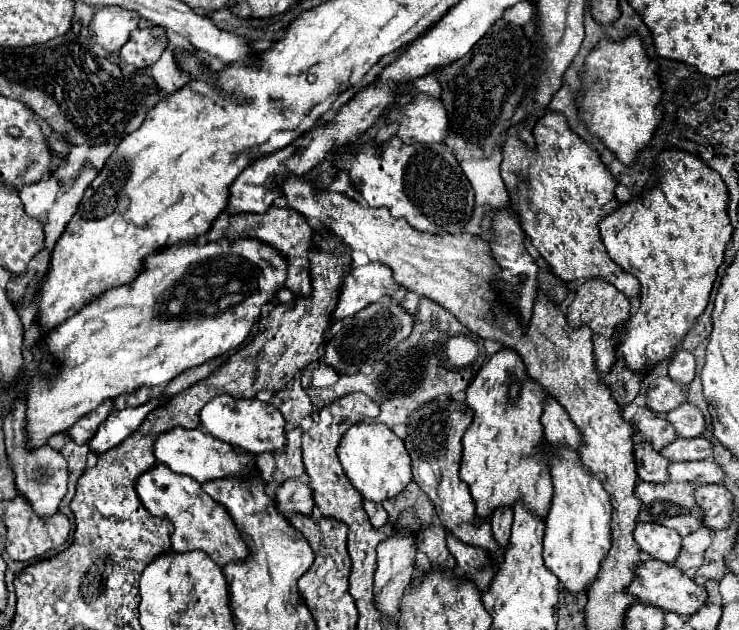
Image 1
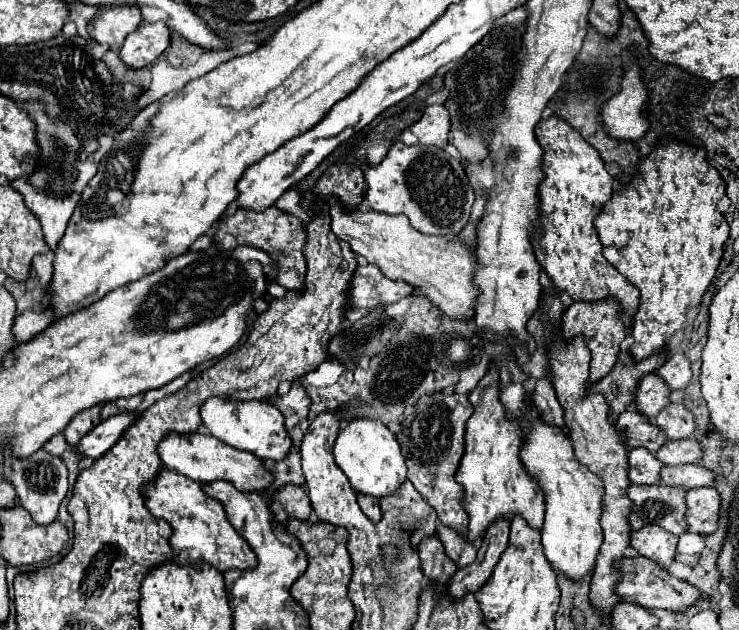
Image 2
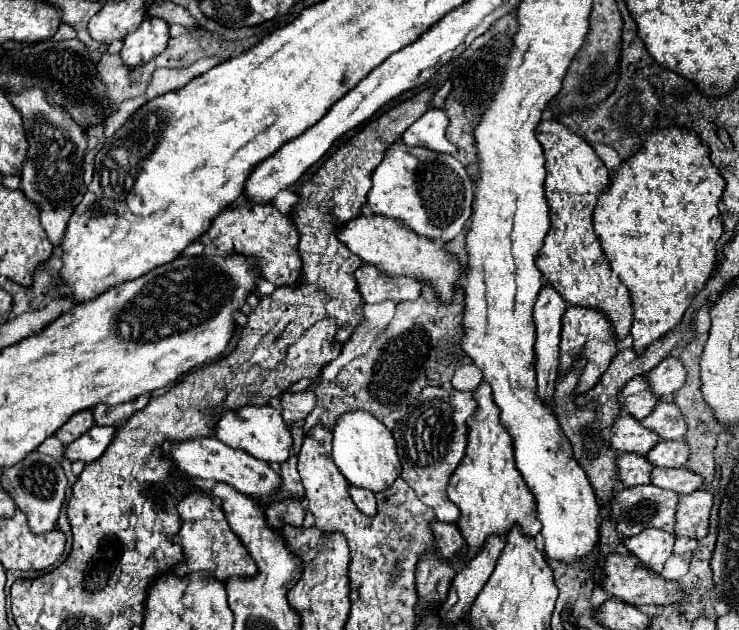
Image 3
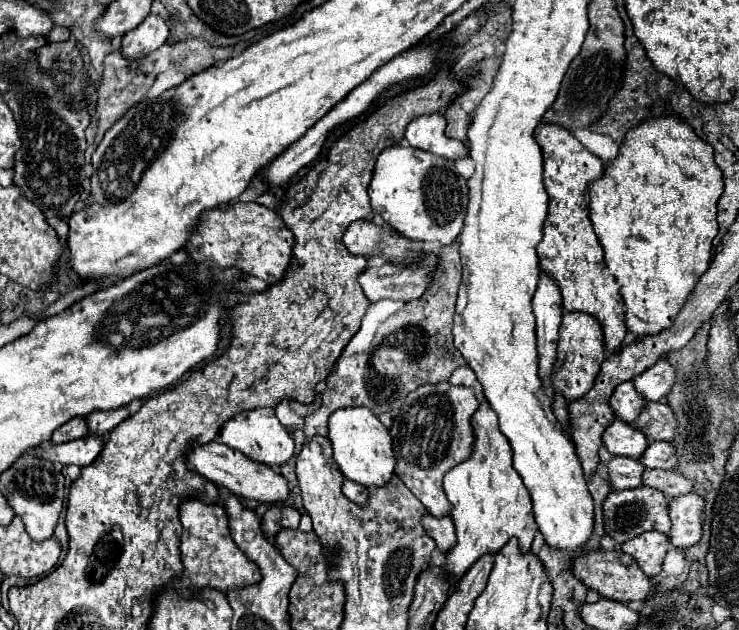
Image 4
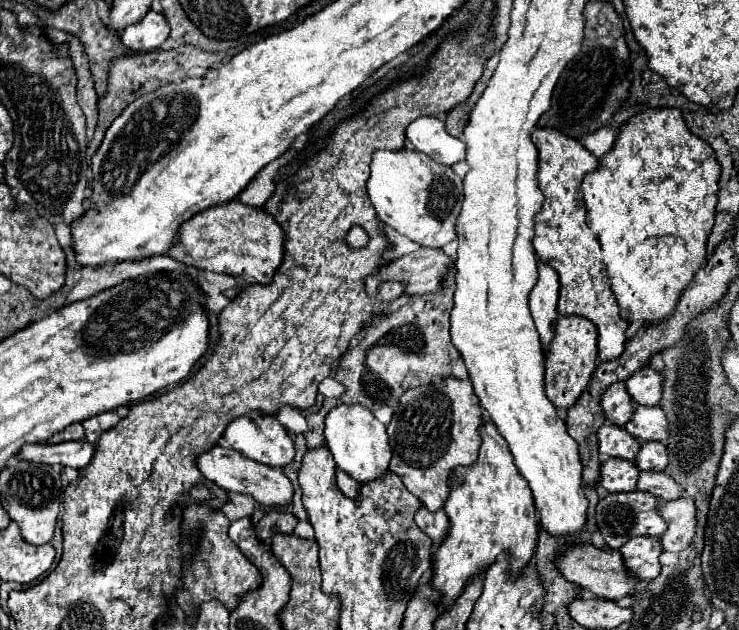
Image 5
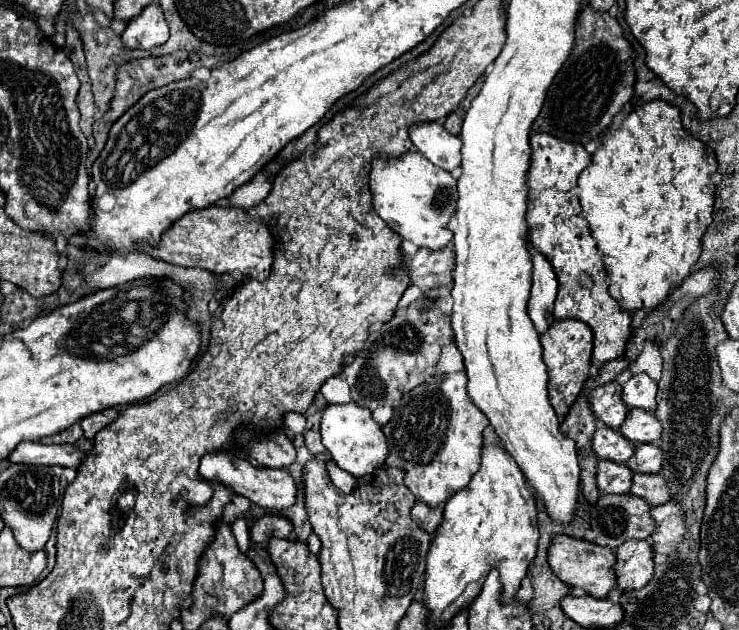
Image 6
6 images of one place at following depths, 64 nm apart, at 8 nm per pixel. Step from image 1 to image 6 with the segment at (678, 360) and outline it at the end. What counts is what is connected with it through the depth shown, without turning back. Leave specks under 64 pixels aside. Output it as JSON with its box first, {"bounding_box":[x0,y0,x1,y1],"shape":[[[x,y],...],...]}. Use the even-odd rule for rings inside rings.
{"bounding_box":[622,372,658,410],"shape":[[[644,372],[634,374],[624,386],[622,396],[628,408],[644,408],[644,410],[656,410],[656,392],[658,384]]]}

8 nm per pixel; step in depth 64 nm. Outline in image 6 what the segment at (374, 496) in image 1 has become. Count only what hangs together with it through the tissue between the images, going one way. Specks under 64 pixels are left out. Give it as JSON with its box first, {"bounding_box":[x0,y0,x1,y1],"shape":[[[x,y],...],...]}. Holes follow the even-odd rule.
{"bounding_box":[320,402,388,494],"shape":[[[354,402],[330,404],[322,414],[320,432],[322,432],[322,444],[330,452],[332,460],[340,466],[340,468],[336,468],[336,464],[332,464],[332,462],[328,464],[330,480],[344,494],[350,494],[358,486],[356,478],[364,478],[364,476],[374,474],[378,468],[384,466],[384,462],[388,458],[388,444],[386,444],[386,436],[382,432],[382,426],[372,418],[370,410],[360,404],[354,404]]]}

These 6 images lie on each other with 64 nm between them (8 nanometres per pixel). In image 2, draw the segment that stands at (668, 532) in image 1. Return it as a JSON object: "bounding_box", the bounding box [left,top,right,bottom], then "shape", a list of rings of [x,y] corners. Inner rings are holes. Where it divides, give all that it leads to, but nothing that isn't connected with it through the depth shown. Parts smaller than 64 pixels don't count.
{"bounding_box":[630,524,678,568],"shape":[[[648,524],[648,526],[632,532],[630,544],[644,558],[660,562],[664,568],[668,568],[674,562],[674,556],[676,556],[678,536],[664,530],[664,528],[658,528],[656,524]]]}

